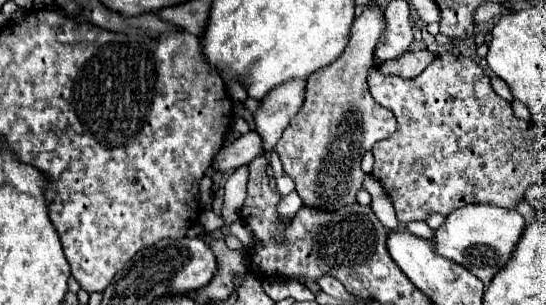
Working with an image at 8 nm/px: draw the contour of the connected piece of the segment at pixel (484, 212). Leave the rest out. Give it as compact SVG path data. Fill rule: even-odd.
M464 205L446 215L444 223L432 237L432 245L438 255L456 261L458 265L472 271L484 285L488 285L498 269L502 269L502 265L508 261L508 253L512 253L514 245L518 243L524 223L524 217L516 209L502 209L494 205Z

